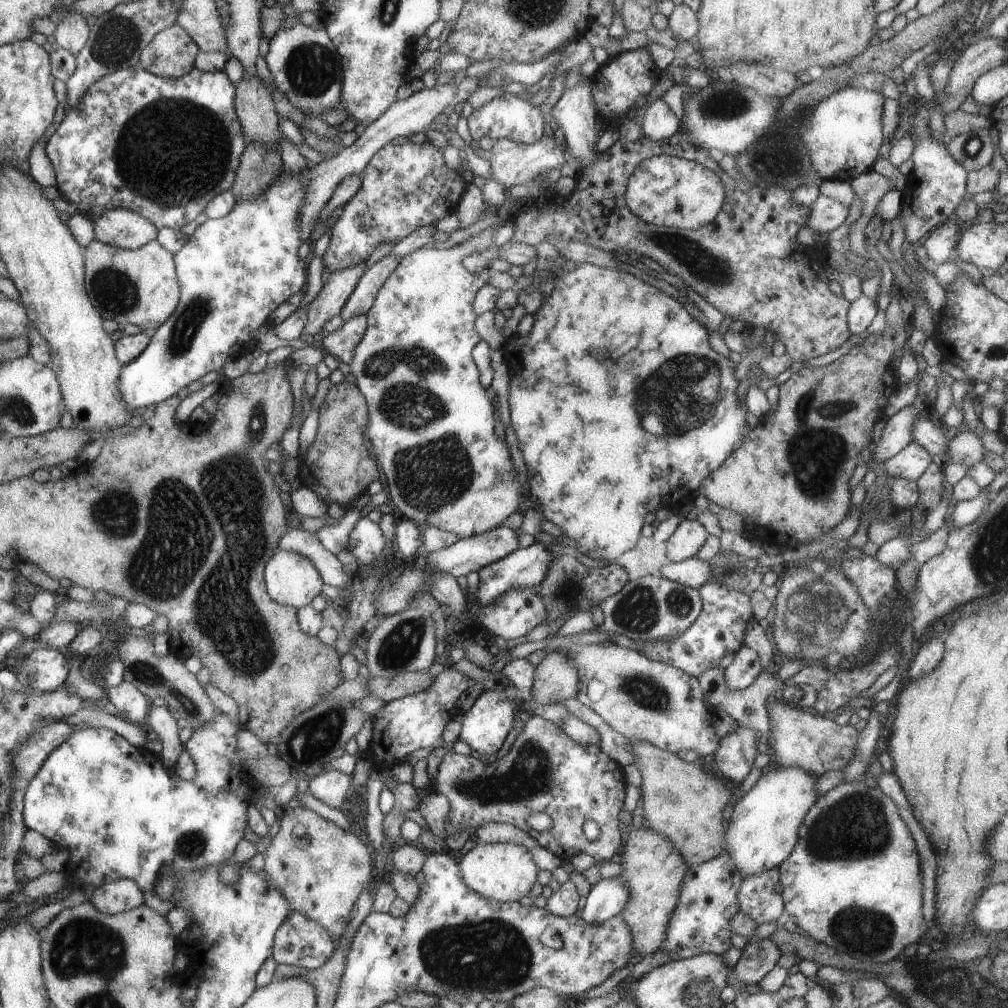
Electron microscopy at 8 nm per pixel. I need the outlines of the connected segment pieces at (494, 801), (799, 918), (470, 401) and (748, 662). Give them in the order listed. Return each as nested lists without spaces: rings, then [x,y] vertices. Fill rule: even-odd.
[[[529,715],[526,721],[523,721],[520,724],[518,736],[510,748],[509,752],[506,753],[505,757],[502,759],[496,759],[495,761],[491,761],[489,764],[484,764],[482,760],[476,758],[476,756],[472,756],[471,754],[468,756],[456,754],[454,751],[448,751],[440,765],[438,766],[438,775],[436,778],[436,782],[434,782],[434,786],[431,783],[428,785],[429,792],[434,791],[438,794],[443,794],[449,802],[449,813],[447,814],[448,824],[452,824],[454,826],[464,827],[464,828],[478,828],[482,824],[486,824],[487,822],[505,822],[506,824],[514,824],[520,828],[520,830],[524,830],[526,834],[529,834],[542,846],[542,848],[546,848],[549,851],[552,851],[556,856],[562,858],[563,861],[568,861],[574,855],[580,854],[584,852],[584,854],[590,854],[592,858],[594,858],[596,863],[606,862],[606,860],[610,860],[614,854],[619,853],[622,848],[622,834],[621,831],[623,829],[622,822],[620,821],[621,811],[623,810],[623,802],[625,799],[625,777],[623,774],[623,767],[614,761],[610,756],[606,755],[606,752],[602,751],[600,745],[596,743],[579,743],[576,742],[573,738],[570,738],[556,723],[550,722],[548,719],[542,718],[540,715]],[[532,813],[546,813],[552,819],[553,826],[552,830],[538,832],[534,830],[529,824],[528,819]],[[586,820],[594,820],[596,824],[598,824],[600,828],[600,836],[596,838],[596,840],[588,841],[588,838],[584,835],[584,830],[582,829],[582,825]]]
[[[864,778],[856,779],[855,781],[844,781],[832,790],[819,796],[819,799],[812,805],[812,808],[804,817],[794,850],[784,862],[779,864],[778,868],[786,914],[790,916],[791,920],[804,935],[808,935],[815,941],[824,943],[848,956],[856,957],[859,961],[870,961],[883,965],[898,958],[906,946],[923,942],[926,932],[928,932],[928,928],[932,924],[926,922],[922,913],[922,868],[920,867],[920,856],[916,850],[916,842],[912,837],[912,832],[908,829],[902,816],[900,816],[896,802],[882,792],[878,785],[870,788],[864,781]]]
[[[531,197],[517,200],[516,203],[513,203],[510,210],[501,212],[502,216],[499,216],[501,217],[501,224],[498,227],[482,231],[480,234],[476,235],[474,239],[470,240],[470,242],[464,242],[464,244],[442,250],[421,247],[401,258],[398,266],[388,275],[386,282],[380,287],[372,308],[365,314],[367,316],[366,332],[355,350],[353,361],[345,368],[346,371],[354,375],[354,383],[359,386],[360,392],[366,397],[369,423],[365,430],[365,436],[370,440],[370,444],[372,445],[372,454],[376,454],[376,462],[378,462],[378,466],[380,466],[380,470],[382,470],[381,474],[384,474],[384,480],[386,480],[383,484],[386,486],[385,489],[388,493],[388,499],[392,500],[394,506],[398,508],[399,518],[412,519],[421,527],[430,525],[439,528],[444,532],[457,535],[460,539],[481,535],[482,533],[486,533],[489,530],[503,525],[510,514],[519,512],[518,508],[520,508],[522,502],[525,504],[525,509],[521,512],[521,515],[523,518],[526,518],[524,532],[536,536],[536,534],[540,532],[540,524],[542,524],[542,520],[544,520],[545,517],[539,504],[532,496],[529,494],[529,497],[527,497],[524,492],[522,492],[522,482],[520,482],[518,473],[516,473],[514,469],[509,446],[496,434],[496,418],[494,417],[496,407],[492,406],[492,402],[488,399],[488,396],[486,396],[486,389],[479,381],[479,368],[472,358],[473,348],[478,344],[478,341],[481,340],[480,335],[475,329],[477,312],[473,307],[473,302],[476,293],[488,283],[491,273],[482,273],[478,276],[474,276],[471,272],[468,272],[462,264],[462,259],[466,255],[495,246],[492,241],[492,233],[503,226],[512,217],[516,216],[520,211],[524,212],[527,206],[535,201],[536,200]]]
[[[745,644],[734,653],[734,660],[723,670],[723,675],[730,690],[740,690],[753,683],[762,671],[758,654]]]

